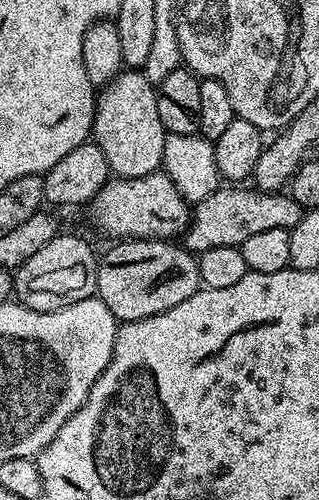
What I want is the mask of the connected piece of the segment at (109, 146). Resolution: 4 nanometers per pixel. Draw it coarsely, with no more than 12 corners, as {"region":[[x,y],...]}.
{"region":[[135,68],[102,89],[93,141],[112,175],[163,164],[156,87]]}

